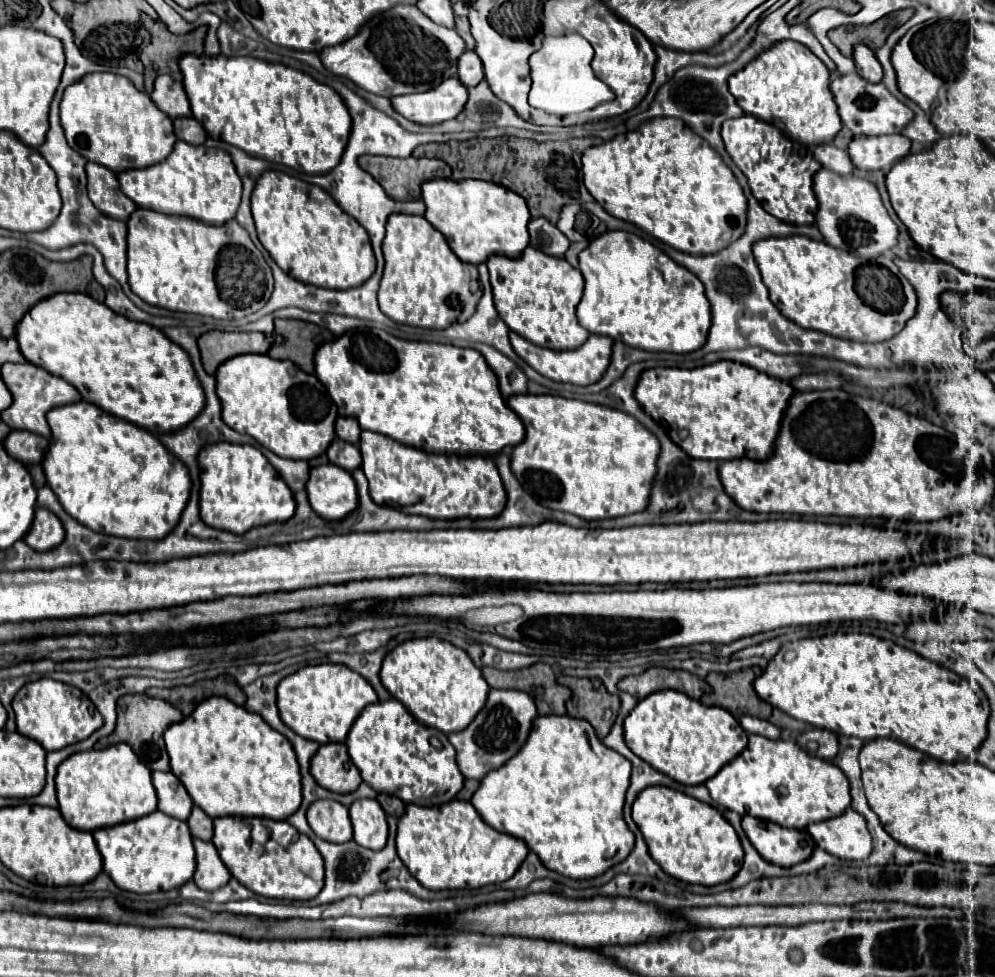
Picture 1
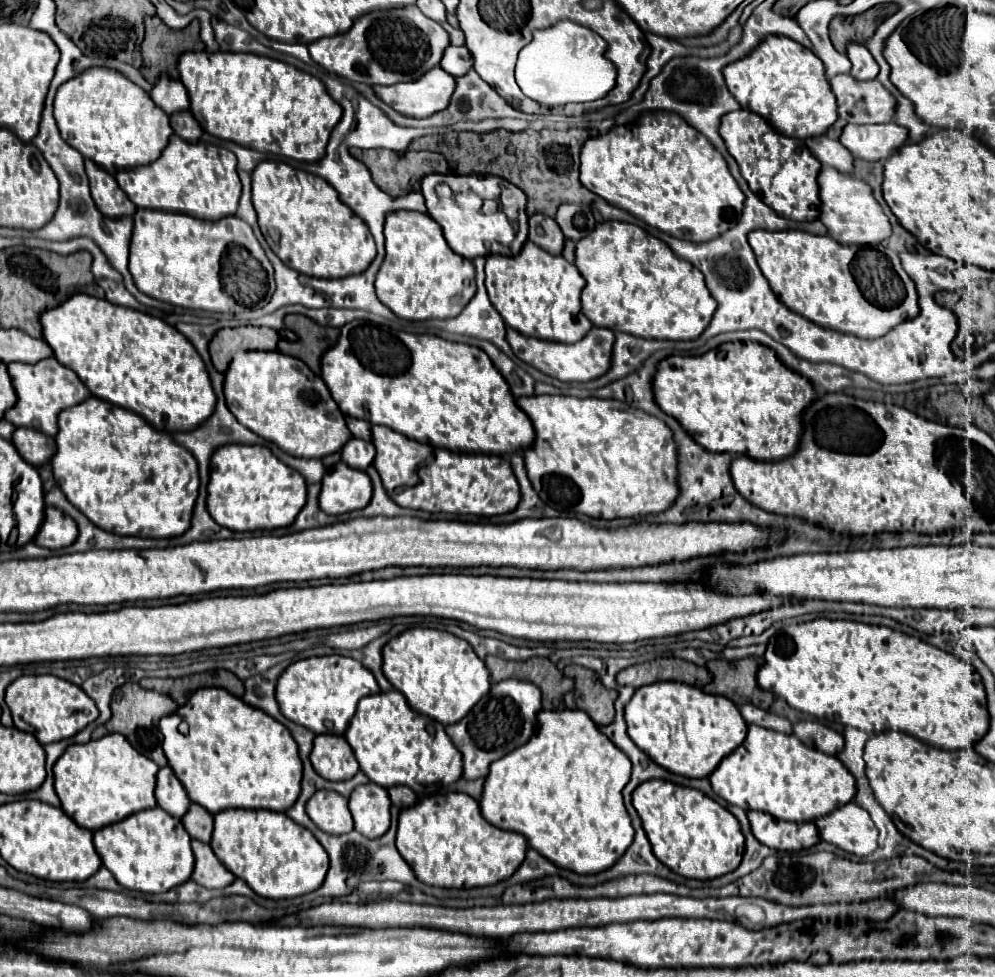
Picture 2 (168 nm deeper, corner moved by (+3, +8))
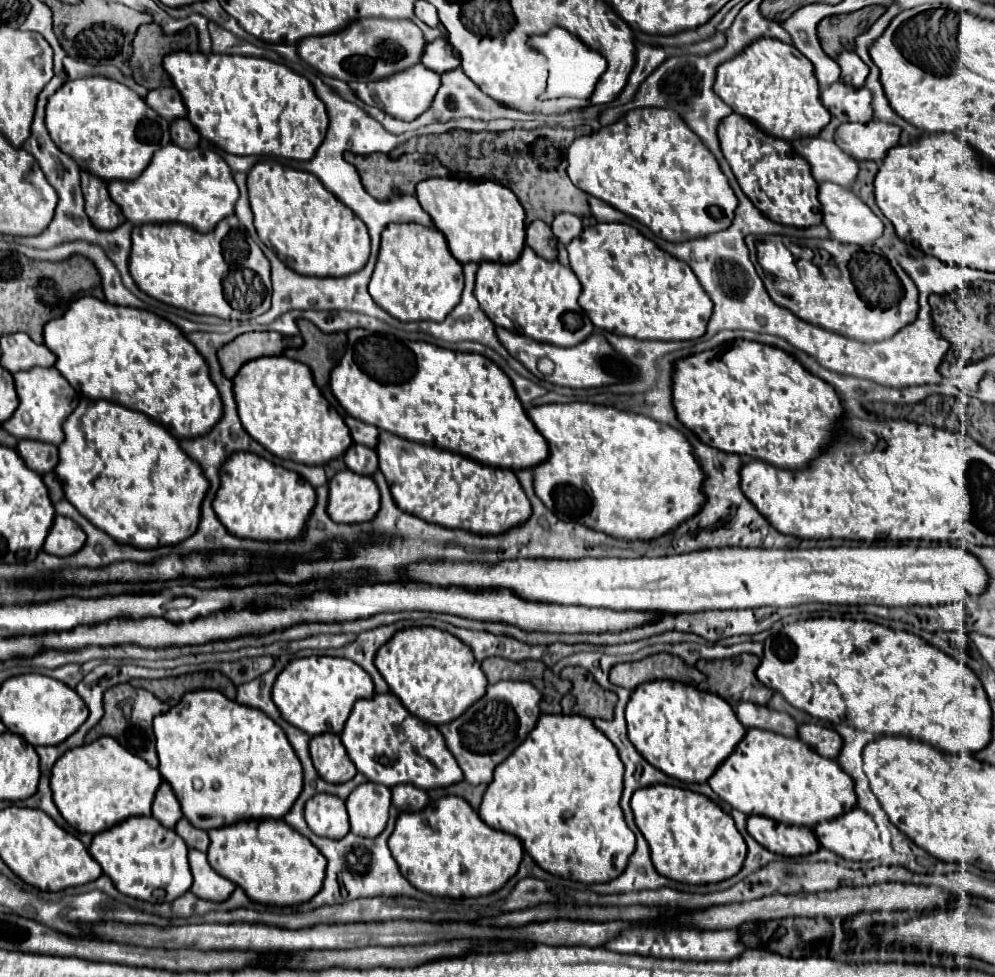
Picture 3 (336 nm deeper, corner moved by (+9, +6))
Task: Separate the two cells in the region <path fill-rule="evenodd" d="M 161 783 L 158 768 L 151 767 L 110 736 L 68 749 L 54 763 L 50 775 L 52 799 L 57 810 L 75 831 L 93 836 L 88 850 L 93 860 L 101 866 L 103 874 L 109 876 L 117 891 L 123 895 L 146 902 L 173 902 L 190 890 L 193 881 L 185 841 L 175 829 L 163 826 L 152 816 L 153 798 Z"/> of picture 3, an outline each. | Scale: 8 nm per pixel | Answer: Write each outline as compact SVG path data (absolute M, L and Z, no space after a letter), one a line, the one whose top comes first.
M104 736L91 743L84 743L79 747L68 749L54 763L50 775L52 799L64 821L75 831L92 836L103 830L111 829L129 817L152 816L153 798L155 798L155 793L161 783L162 777L158 773L158 768L151 767L145 760L127 751L110 736Z
M153 816L129 817L92 837L88 848L93 860L108 875L117 891L146 902L173 902L190 890L193 876L185 841Z

